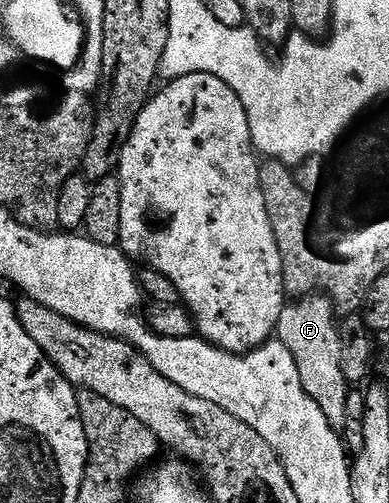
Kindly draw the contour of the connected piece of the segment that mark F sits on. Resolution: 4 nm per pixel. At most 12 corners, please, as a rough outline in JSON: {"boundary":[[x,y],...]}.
{"boundary":[[331,299],[283,307],[275,329],[301,385],[338,431],[352,387]]}

